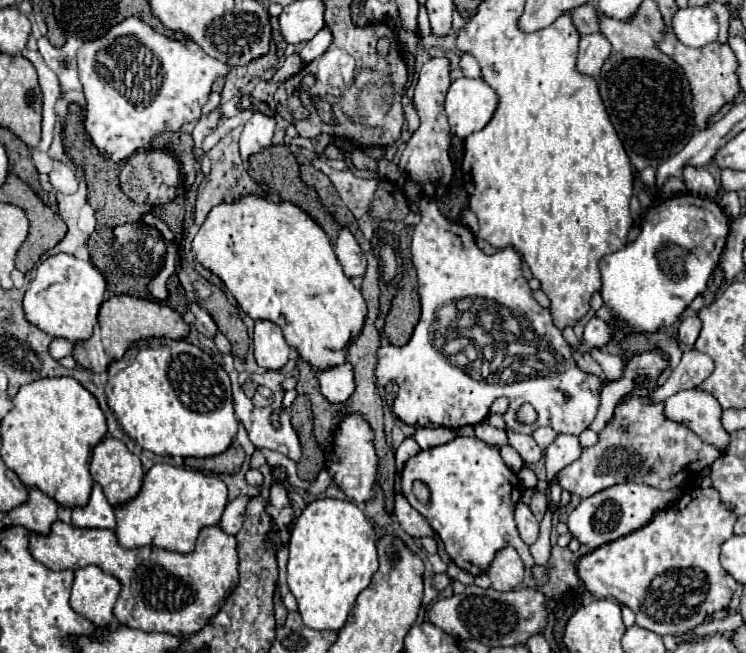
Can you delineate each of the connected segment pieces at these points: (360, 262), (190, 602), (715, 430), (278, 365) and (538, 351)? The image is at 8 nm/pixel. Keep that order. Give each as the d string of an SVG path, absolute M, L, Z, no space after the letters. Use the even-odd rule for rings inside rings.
M346 227L338 235L338 239L334 243L334 251L348 277L362 277L366 273L366 257L362 253L360 245L356 243L354 235Z
M54 521L50 533L44 535L30 531L28 543L32 557L54 571L98 565L104 573L114 575L122 585L114 605L114 617L140 631L194 635L220 611L226 595L238 583L236 537L224 533L220 525L204 527L198 535L196 549L186 555L154 545L124 549L110 529L80 529L64 521Z
M686 389L666 399L666 417L686 423L704 443L714 445L720 453L730 445L730 433L722 427L722 407L702 389Z
M268 319L256 321L254 327L254 357L264 369L282 369L290 359L290 347L284 341L280 327Z
M442 213L422 217L412 235L412 263L418 273L418 295L422 303L422 315L410 341L402 347L382 343L378 349L376 385L394 381L398 385L398 397L392 411L408 425L414 427L448 427L460 429L464 425L478 425L488 417L488 409L496 397L508 397L510 405L503 415L506 429L531 435L544 425L550 425L558 433L580 435L590 427L600 405L600 379L584 373L554 325L548 309L532 297L526 277L522 275L522 259L506 247L494 255L486 255L474 241L474 233L462 223L446 219ZM532 403L538 419L532 425L516 421L518 407Z

